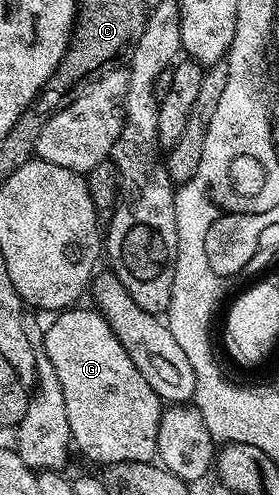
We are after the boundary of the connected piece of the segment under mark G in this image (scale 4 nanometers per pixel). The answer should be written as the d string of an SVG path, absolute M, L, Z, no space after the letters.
M74 307L58 312L54 316L57 318L48 322L44 330L46 355L55 367L55 374L62 387L72 444L76 452L78 449L87 460L94 461L98 467L138 460L142 456L141 448L145 441L141 438L141 421L137 418L137 409L149 409L149 437L156 439L163 408L161 396L153 390L151 383L147 383L147 379L143 379L143 375L139 375L139 367L135 367L135 363L131 363L131 355L123 351L123 343L119 343L107 319L103 319L103 315L96 308L81 308Z

